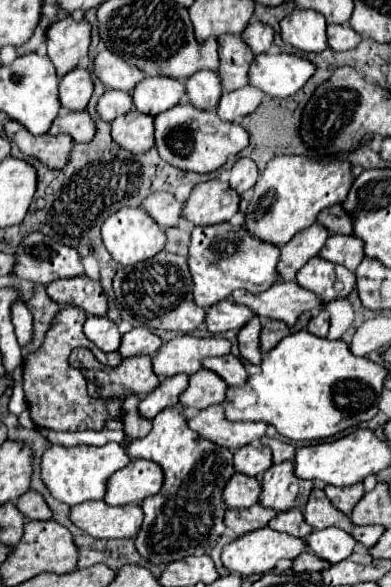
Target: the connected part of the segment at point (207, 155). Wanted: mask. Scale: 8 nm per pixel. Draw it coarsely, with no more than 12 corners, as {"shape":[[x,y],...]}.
{"shape":[[216,109],[156,115],[156,149],[182,171],[212,173],[250,143]]}

